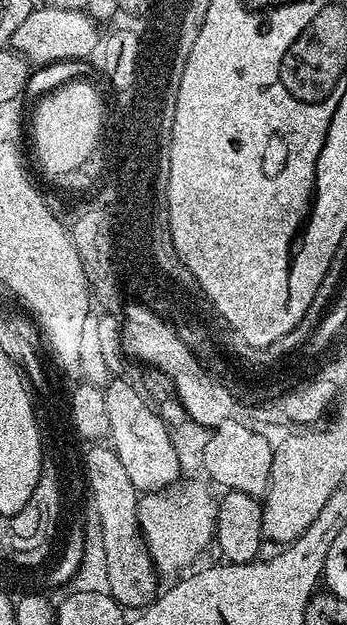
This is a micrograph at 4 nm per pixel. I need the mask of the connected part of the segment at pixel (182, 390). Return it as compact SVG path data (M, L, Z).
M132 303L127 304L126 307L122 315L120 314L121 345L125 356L130 359L135 357L136 360L159 369L164 376L170 377L171 383L174 384L173 392L185 416L198 425L208 427L208 383L206 383L208 379L200 379L207 375L202 374L194 358L190 357L182 345L179 345L174 335L162 325L161 321L154 320L145 309L139 309Z

